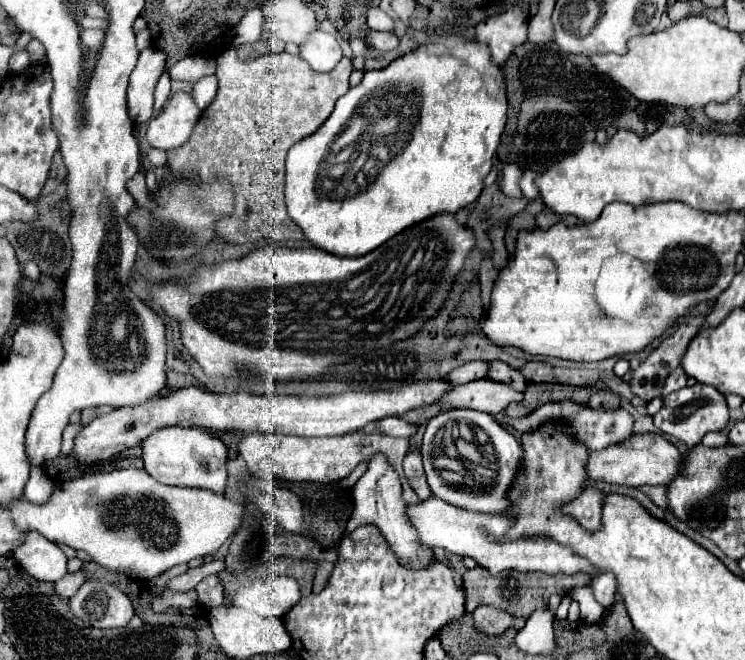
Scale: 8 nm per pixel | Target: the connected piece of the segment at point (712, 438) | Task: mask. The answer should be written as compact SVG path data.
M709 432L703 436L701 440L703 446L709 446L709 448L717 448L717 446L725 446L727 444L727 438L723 432Z

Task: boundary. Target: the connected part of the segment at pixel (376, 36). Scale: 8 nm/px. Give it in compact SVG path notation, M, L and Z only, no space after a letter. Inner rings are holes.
M369 30L367 44L381 50L381 52L389 52L389 50L395 50L399 46L399 38L393 32L373 32L373 30Z

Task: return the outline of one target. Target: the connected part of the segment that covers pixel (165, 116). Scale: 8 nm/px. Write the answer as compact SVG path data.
M187 92L173 94L167 106L159 112L159 116L149 122L147 128L149 144L159 150L183 146L191 138L199 114L201 110L195 106L193 98Z

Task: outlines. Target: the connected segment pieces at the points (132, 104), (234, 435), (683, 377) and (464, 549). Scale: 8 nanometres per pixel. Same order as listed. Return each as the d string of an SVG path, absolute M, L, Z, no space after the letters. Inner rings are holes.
M153 46L139 52L137 66L129 76L129 114L135 124L143 124L153 114L153 92L165 70L167 56Z
M221 432L219 438L225 442L225 446L229 448L229 458L237 456L237 444L239 440L245 436L245 432Z
M679 366L679 368L675 368L675 370L667 376L667 380L665 380L665 384L663 384L661 396L667 396L667 394L679 390L679 388L683 388L685 384L687 384L687 374L685 374L685 370Z
M431 496L425 502L419 502L417 506L409 506L407 514L419 532L419 540L425 546L445 548L453 554L469 556L479 566L491 570L491 574L499 574L499 572L509 570L509 568L527 570L527 572L537 570L537 572L547 572L547 574L555 574L555 572L565 572L565 574L587 572L591 576L597 574L597 570L591 568L585 558L579 558L575 552L567 550L565 546L559 546L557 542L553 542L549 538L541 538L541 540L539 538L525 538L525 540L515 540L515 542L489 540L483 530L487 530L491 536L503 536L505 530L511 526L511 520L505 514L469 512L463 508L455 508L455 506L443 502L441 498L435 498L435 496Z

